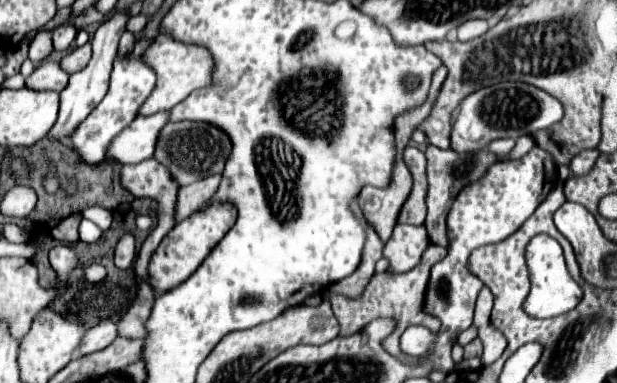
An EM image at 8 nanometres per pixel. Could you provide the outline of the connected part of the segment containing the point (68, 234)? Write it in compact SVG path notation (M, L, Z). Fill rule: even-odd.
M80 214L68 216L64 222L60 222L52 230L52 238L60 240L60 242L76 242L78 240L78 222L80 222Z

